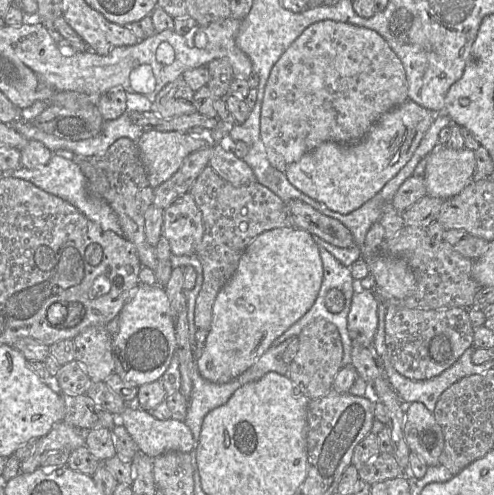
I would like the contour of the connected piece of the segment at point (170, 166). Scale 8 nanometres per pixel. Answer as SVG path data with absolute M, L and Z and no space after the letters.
M146 131L136 145L149 185L154 189L169 179L190 153L210 145L210 141L209 138L197 138L187 132Z

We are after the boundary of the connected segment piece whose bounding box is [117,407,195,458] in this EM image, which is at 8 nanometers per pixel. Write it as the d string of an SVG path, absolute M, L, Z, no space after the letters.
M127 407L117 417L140 451L156 458L168 451L189 453L195 448L191 429L182 421L170 419L161 421L142 409Z

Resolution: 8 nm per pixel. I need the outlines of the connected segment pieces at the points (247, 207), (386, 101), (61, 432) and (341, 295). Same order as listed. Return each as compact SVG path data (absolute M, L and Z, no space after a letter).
M209 165L196 178L189 193L202 213L204 227L201 242L195 251L203 268L203 283L196 299L194 321L198 330L209 330L215 299L236 271L249 243L264 231L292 225L285 202L267 187L258 182L234 186Z
M334 20L316 22L308 26L289 46L274 64L268 77L260 115L260 136L267 153L267 158L274 168L285 173L285 170L291 163L298 161L305 153L314 149L322 142L334 141L349 144L361 140L381 115L408 99L408 84L404 67L398 56L380 34L368 28L345 22L337 22Z
M59 422L44 437L41 437L31 456L20 463L20 472L32 473L41 466L41 462L50 451L73 451L86 445L86 432L76 426Z
M318 246L322 264L323 264L323 279L322 284L317 296L317 299L312 308L296 323L294 323L286 332L284 332L278 339L276 339L272 347L277 347L283 343L286 339L299 336L302 330L314 322L315 320L325 319L333 323L337 328L341 336L343 345L343 359L342 367L352 364L351 352L352 352L352 339L348 331L348 314L351 307L352 297L354 289L352 286L352 275L350 268L341 264L329 251L324 247Z

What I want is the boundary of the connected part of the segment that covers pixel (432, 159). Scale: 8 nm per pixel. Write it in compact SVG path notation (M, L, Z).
M438 143L428 154L424 171L426 194L447 200L459 194L476 171L474 151L451 149Z

